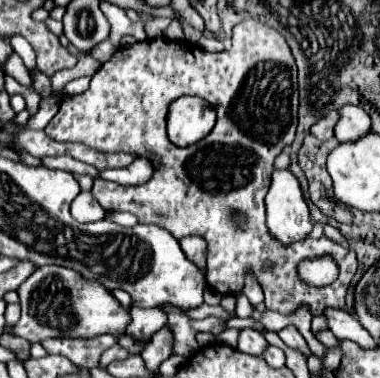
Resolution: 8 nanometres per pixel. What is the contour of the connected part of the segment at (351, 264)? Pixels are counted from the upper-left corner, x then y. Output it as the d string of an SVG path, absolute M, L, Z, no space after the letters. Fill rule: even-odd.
M246 19L234 27L232 35L234 45L230 51L222 53L206 53L198 45L190 45L188 41L170 41L166 37L138 41L130 47L120 47L110 61L106 61L96 75L88 91L82 95L72 95L60 101L60 109L54 119L46 127L46 135L54 141L80 141L90 148L103 153L130 153L134 157L150 159L154 173L142 185L118 185L110 181L94 181L92 195L106 211L130 211L138 219L146 219L146 223L162 225L170 229L176 239L186 235L198 235L208 245L206 257L206 281L212 289L222 295L242 291L242 281L248 271L254 271L258 277L264 295L266 307L278 313L292 313L302 303L308 303L312 315L320 315L326 307L344 307L346 289L350 279L354 277L358 263L356 253L340 243L330 239L312 239L300 241L298 245L282 247L274 237L270 237L264 223L264 195L268 191L272 163L280 155L284 147L294 141L296 123L298 123L298 83L296 83L296 63L290 53L286 39L266 23ZM180 95L198 95L204 97L216 111L218 119L210 135L190 147L176 147L168 141L166 133L166 113L170 101ZM232 215L244 215L242 223L234 223ZM320 255L330 255L338 263L338 279L326 287L308 285L298 277L298 263L304 259L314 259ZM264 263L270 263L270 269L264 269Z

